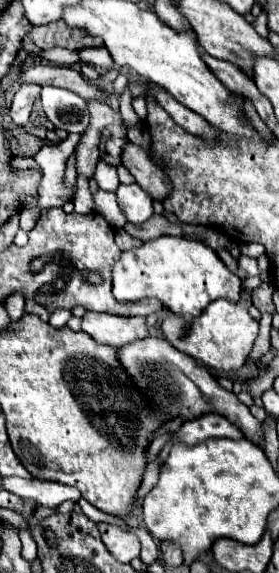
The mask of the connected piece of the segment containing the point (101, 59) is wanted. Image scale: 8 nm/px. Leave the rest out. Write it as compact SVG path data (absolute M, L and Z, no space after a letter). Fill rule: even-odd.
M102 47L102 49L82 49L80 53L80 61L88 63L88 65L103 67L103 63L113 63L112 55Z

